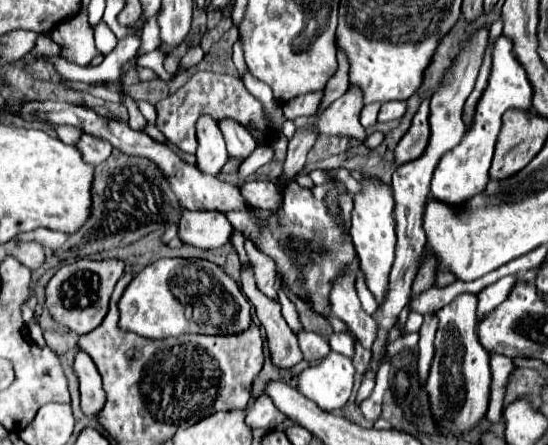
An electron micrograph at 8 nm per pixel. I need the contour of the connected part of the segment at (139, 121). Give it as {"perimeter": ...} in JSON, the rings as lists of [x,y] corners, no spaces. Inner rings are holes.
{"perimeter":[[[121,91],[121,97],[123,97],[123,105],[127,107],[127,111],[129,111],[129,125],[133,127],[133,129],[137,129],[137,131],[141,131],[143,127],[145,127],[145,117],[141,115],[141,111],[139,111],[139,107],[137,107],[137,103],[135,103],[135,99],[131,99],[125,91]]]}

